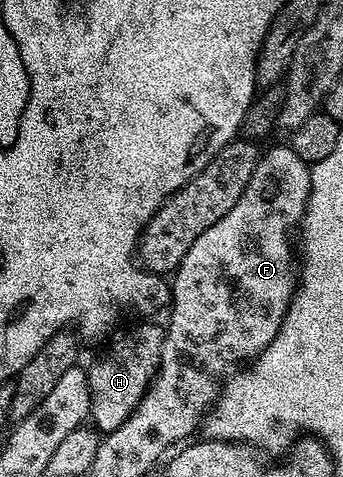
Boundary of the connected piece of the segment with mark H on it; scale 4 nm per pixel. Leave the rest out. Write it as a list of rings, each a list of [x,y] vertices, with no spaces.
[[[140,321],[135,325],[137,327],[130,328],[121,339],[114,340],[112,348],[101,359],[94,360],[92,367],[89,366],[87,368],[88,388],[92,394],[90,419],[94,424],[95,430],[101,433],[118,429],[127,421],[130,415],[134,413],[134,409],[142,401],[142,397],[148,392],[149,387],[152,386],[152,379],[156,376],[156,370],[160,367],[165,328],[161,324],[159,327],[156,321]]]

